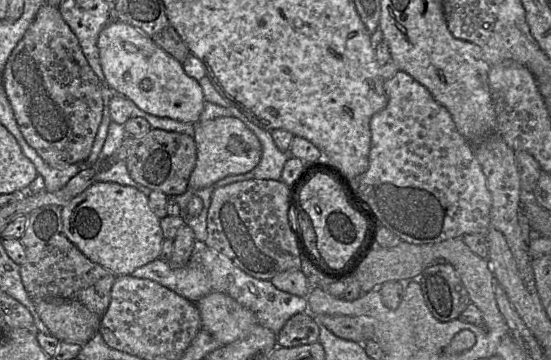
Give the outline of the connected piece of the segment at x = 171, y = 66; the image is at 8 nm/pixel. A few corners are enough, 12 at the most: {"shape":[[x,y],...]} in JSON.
{"shape":[[111,20],[99,47],[109,88],[153,115],[200,122],[183,62]]}

